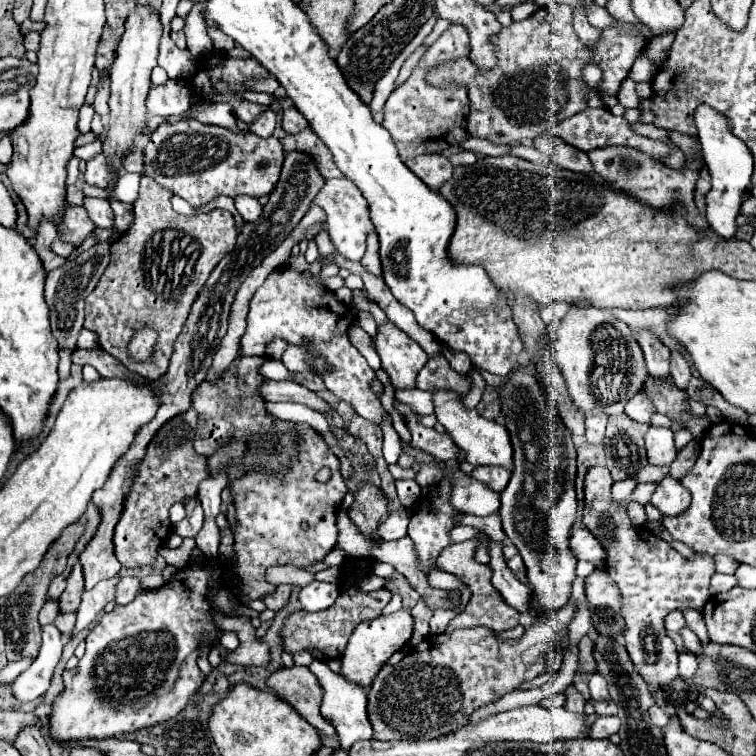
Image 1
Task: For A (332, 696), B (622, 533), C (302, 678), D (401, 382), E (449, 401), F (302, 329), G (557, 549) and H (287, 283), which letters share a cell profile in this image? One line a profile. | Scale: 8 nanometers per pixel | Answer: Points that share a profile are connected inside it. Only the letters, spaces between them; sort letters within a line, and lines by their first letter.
A
B
C
D
E
F H
G

